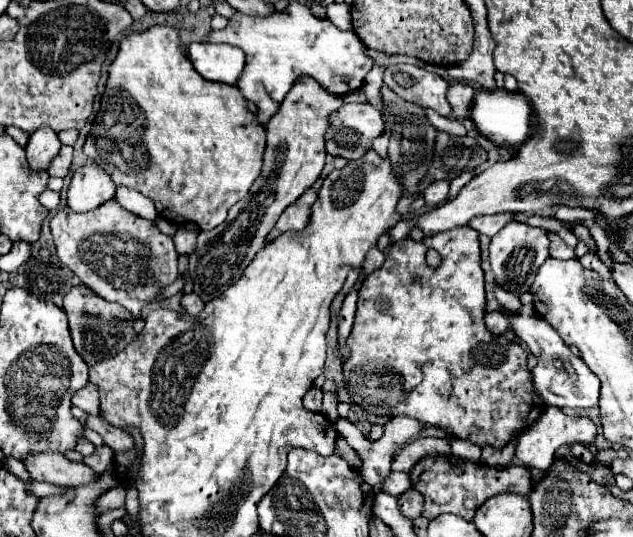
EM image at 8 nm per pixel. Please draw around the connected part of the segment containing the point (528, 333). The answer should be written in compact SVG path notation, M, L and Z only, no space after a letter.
M521 305L517 311L505 311L505 313L509 319L511 331L523 343L527 343L529 351L539 359L537 367L533 369L533 381L535 381L535 389L545 399L545 403L555 407L583 407L583 409L593 407L595 409L599 403L599 379L583 363L581 357L571 353L571 349L563 343L559 333L555 333L555 329L551 329L551 325L547 325L547 321L543 321L543 317L535 313L535 307Z

